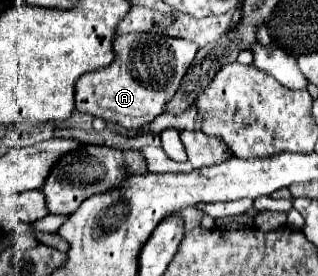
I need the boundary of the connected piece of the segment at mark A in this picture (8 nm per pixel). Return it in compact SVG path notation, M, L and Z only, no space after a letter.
M134 33L130 37L116 35L114 39L114 63L92 73L84 73L76 81L76 109L82 113L90 113L104 121L114 121L124 129L140 129L148 125L154 117L164 113L166 103L174 97L180 81L190 67L198 47L186 39L172 39L160 33Z

